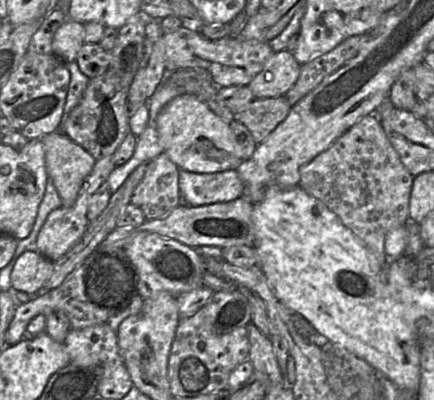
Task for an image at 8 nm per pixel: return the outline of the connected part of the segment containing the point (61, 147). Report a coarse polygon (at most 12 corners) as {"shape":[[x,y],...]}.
{"shape":[[61,130],[37,139],[62,206],[96,159]]}

